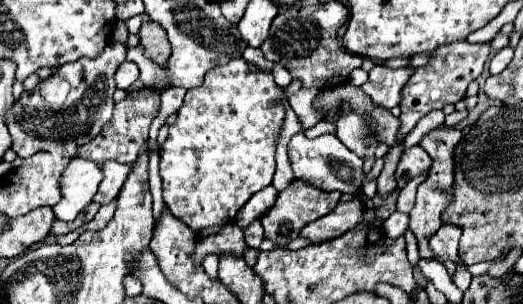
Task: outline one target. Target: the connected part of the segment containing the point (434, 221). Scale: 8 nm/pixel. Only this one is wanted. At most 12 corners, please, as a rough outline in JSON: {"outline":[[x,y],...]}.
{"outline":[[432,129],[420,147],[432,157],[418,187],[408,229],[420,259],[436,259],[428,247],[452,201],[454,147],[462,133]]}

